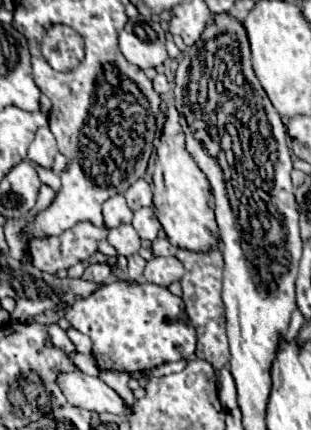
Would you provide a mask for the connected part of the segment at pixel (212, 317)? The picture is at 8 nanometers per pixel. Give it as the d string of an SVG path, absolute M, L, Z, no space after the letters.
M213 247L209 253L191 253L179 249L175 257L183 263L185 275L181 279L185 311L197 331L197 351L199 359L209 361L217 371L229 363L229 345L225 335L225 307L221 301L221 279L223 279L223 255L219 247Z

